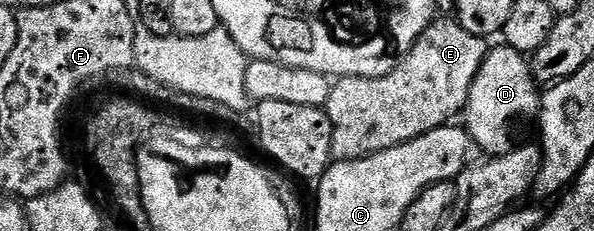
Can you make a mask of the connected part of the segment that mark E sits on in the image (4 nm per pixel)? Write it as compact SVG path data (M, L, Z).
M435 19L424 31L424 35L420 35L420 39L412 47L412 51L398 66L391 71L387 77L339 77L333 82L330 98L324 106L326 114L330 117L330 122L334 128L332 135L332 151L334 157L340 161L355 161L361 157L366 157L370 153L379 153L385 149L391 149L397 145L408 143L412 139L416 139L420 135L424 135L433 129L439 129L442 125L449 125L455 120L454 116L461 114L466 107L466 100L470 98L472 91L472 83L476 79L476 75L480 71L480 67L484 63L488 52L487 38L480 35L472 35L472 31L464 31L464 27L456 19Z

